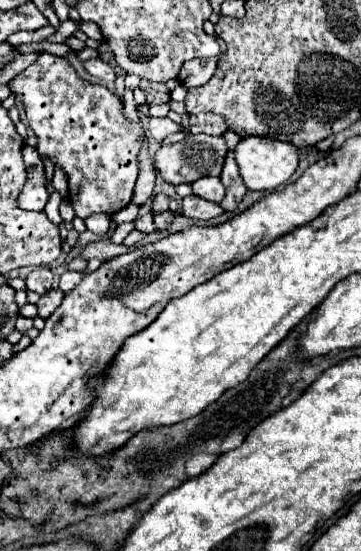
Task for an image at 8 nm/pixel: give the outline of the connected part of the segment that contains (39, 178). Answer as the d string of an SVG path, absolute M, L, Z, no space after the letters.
M27 145L22 148L22 156L27 169L27 181L17 197L17 205L25 211L43 211L49 199L43 161L37 151Z

